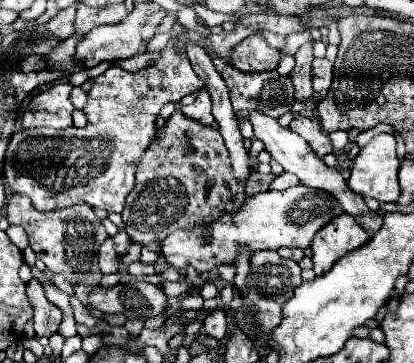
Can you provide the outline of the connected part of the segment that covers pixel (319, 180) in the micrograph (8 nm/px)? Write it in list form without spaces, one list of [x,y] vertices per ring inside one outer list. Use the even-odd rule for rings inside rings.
[[[251,111],[249,121],[253,123],[255,137],[265,143],[265,149],[271,153],[271,157],[273,157],[275,161],[279,161],[279,163],[285,167],[285,171],[295,173],[295,175],[299,177],[299,181],[301,181],[303,185],[307,185],[307,187],[313,187],[313,189],[321,189],[321,191],[331,193],[331,195],[339,201],[341,209],[343,209],[345,213],[353,215],[355,221],[357,221],[369,235],[373,235],[373,233],[379,231],[379,227],[383,225],[383,217],[381,217],[379,213],[371,211],[371,209],[365,205],[363,197],[359,197],[357,193],[353,193],[353,191],[347,187],[343,175],[341,175],[337,169],[327,167],[327,165],[313,153],[313,149],[309,147],[309,143],[307,143],[303,137],[299,137],[297,133],[291,133],[291,129],[281,127],[281,125],[277,123],[277,119],[267,117],[267,115],[259,113],[259,111]]]

